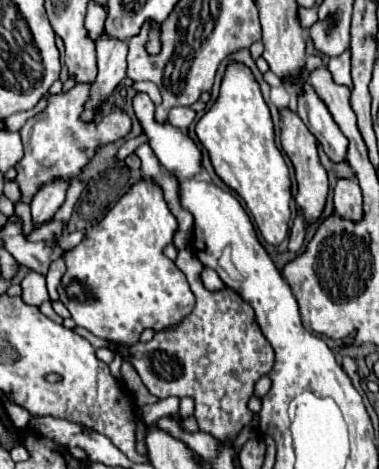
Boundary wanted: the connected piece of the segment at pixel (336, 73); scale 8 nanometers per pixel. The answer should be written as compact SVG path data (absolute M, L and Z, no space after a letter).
M345 51L345 55L341 55L337 59L329 59L327 69L331 71L331 77L337 85L345 85L345 87L353 89L351 71L349 71L349 51Z

